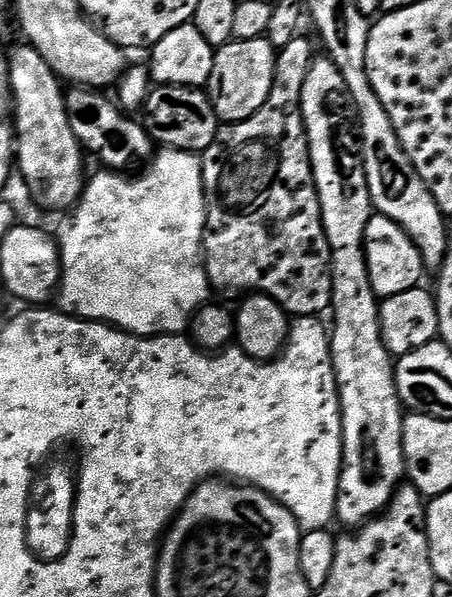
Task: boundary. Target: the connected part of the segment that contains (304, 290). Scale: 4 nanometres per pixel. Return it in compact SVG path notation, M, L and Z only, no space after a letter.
M296 36L287 46L278 51L275 68L275 80L272 81L271 95L267 103L255 114L242 122L225 124L220 127L214 142L203 153L201 158L201 171L203 172L203 184L205 185L205 240L203 243L203 261L205 271L209 277L209 285L217 290L245 290L244 292L256 292L265 294L271 300L275 300L284 308L290 316L298 314L301 318L309 318L312 314L321 314L330 309L333 300L333 281L329 271L329 245L327 236L323 232L322 208L319 204L315 184L313 165L310 160L310 146L306 139L305 125L302 120L302 88L310 70L310 64L315 57L310 42L303 36Z

